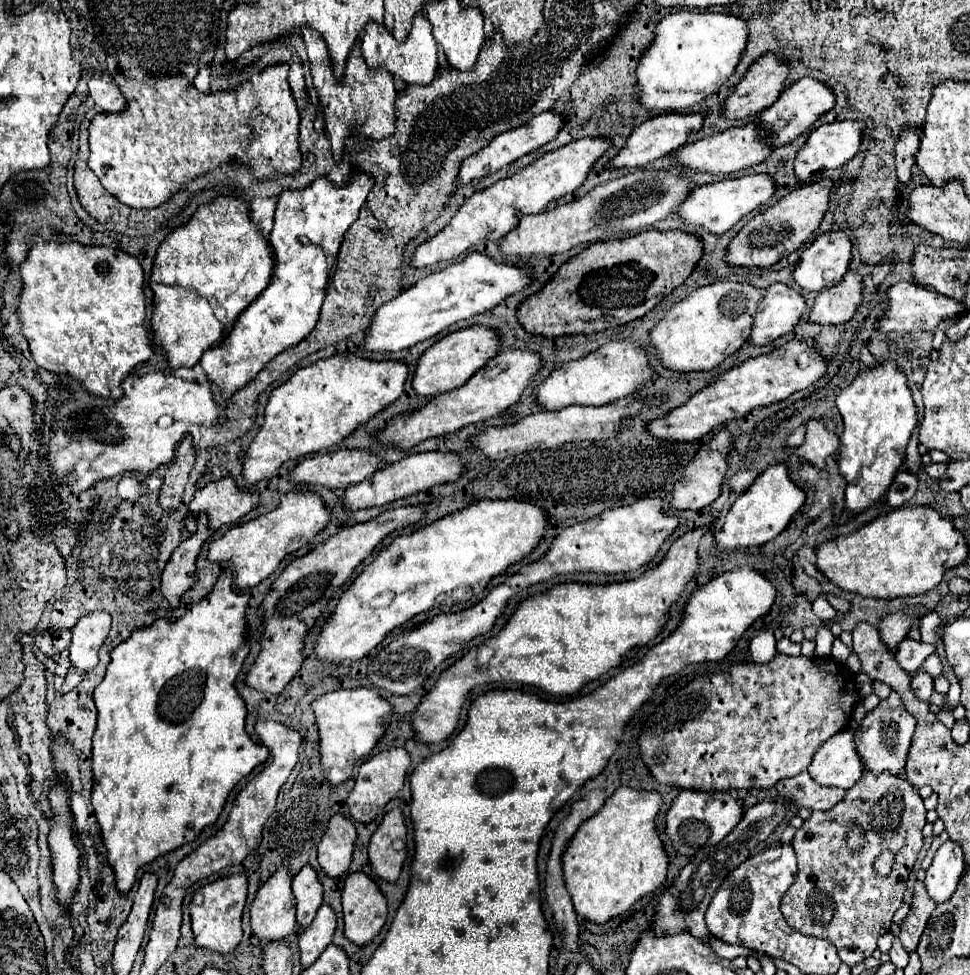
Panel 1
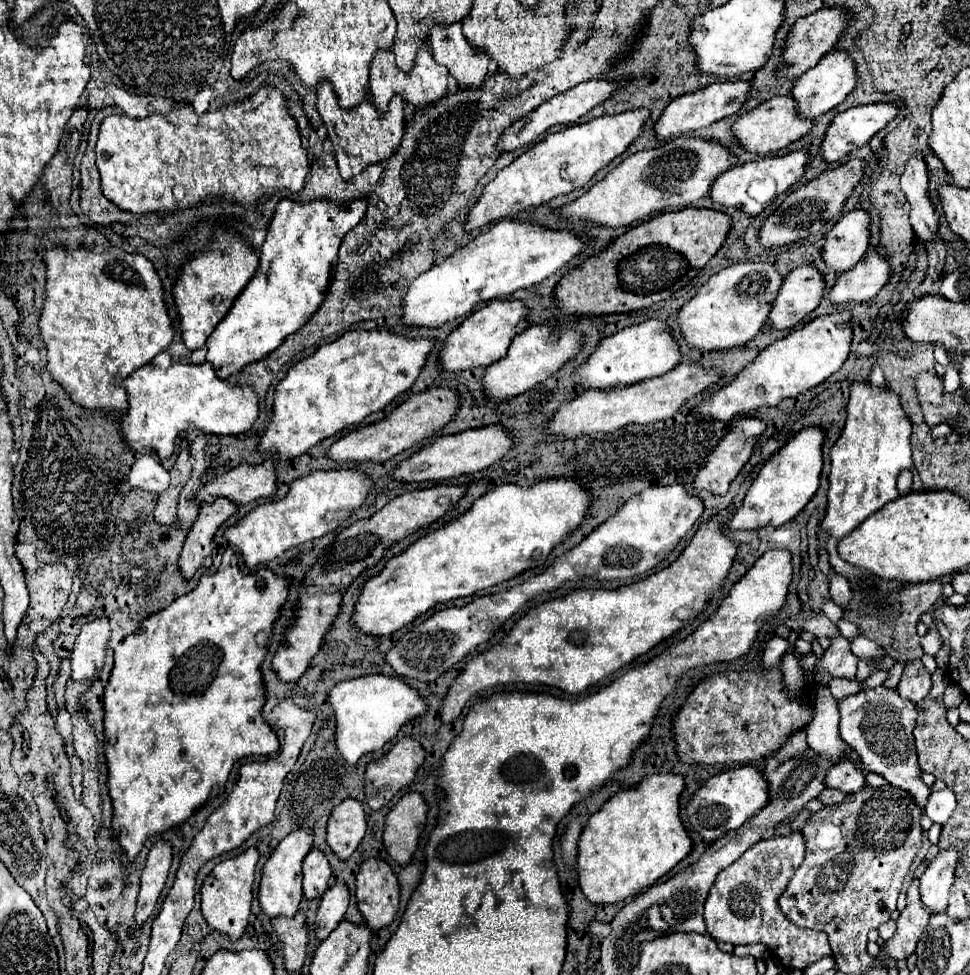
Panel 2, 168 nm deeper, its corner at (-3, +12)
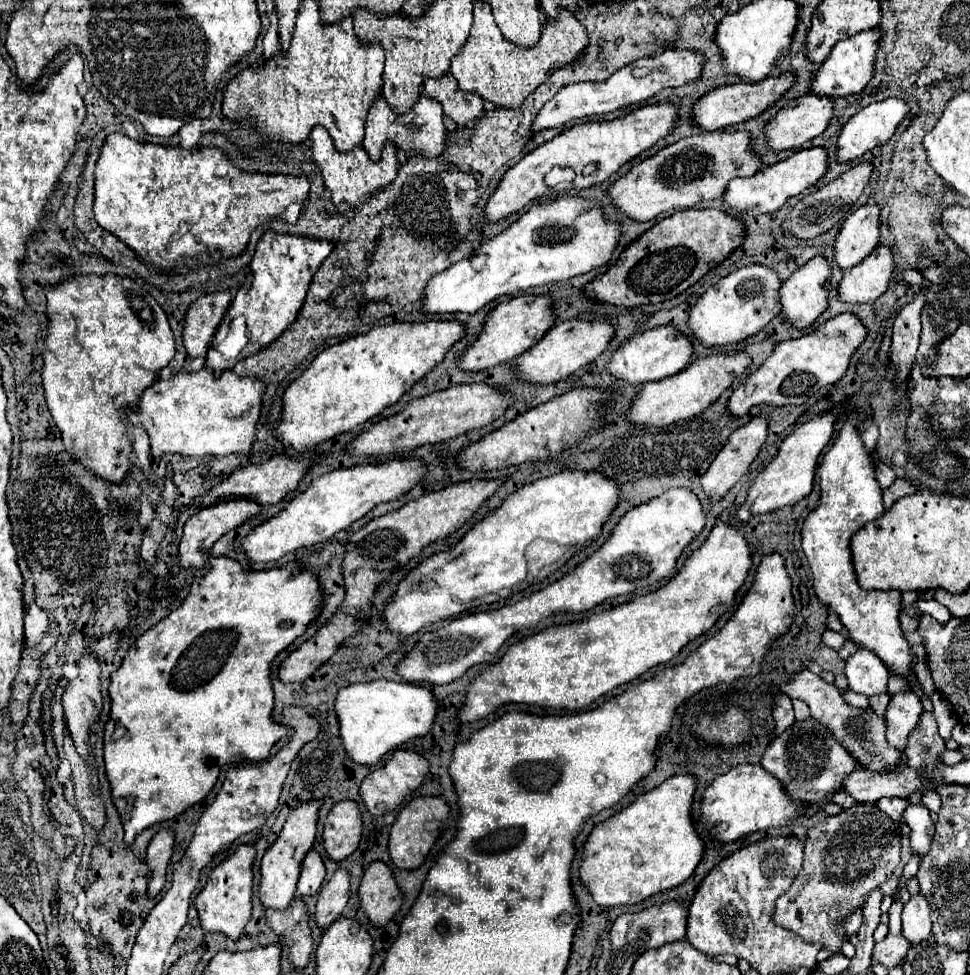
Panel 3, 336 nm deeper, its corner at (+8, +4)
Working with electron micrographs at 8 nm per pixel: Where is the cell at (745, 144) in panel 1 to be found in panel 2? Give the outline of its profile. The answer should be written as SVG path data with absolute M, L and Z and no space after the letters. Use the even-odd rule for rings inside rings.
M787 94L787 96L775 96L775 98L767 100L767 102L763 102L761 106L757 106L751 112L747 112L745 116L741 116L733 124L733 132L741 140L741 144L747 150L751 150L755 154L761 154L761 156L785 148L787 144L791 144L791 142L807 136L811 130L813 130L813 120L799 118L797 102L795 102L795 98L791 94Z

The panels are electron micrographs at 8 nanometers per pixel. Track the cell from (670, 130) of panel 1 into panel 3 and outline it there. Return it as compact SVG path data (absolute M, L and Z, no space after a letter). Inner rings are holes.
M790 72L786 74L774 74L760 82L740 82L732 86L718 86L710 92L706 92L694 106L692 106L692 124L700 126L702 130L724 130L726 126L740 124L744 120L750 120L758 114L762 114L772 102L776 102L794 82L794 76Z

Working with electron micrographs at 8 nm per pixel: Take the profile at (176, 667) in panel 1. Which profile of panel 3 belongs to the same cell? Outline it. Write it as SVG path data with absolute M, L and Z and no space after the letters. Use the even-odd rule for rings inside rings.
M224 556L212 558L210 564L212 564L212 568L206 572L206 576L194 578L192 590L186 596L186 600L180 604L180 608L172 610L164 620L160 620L156 626L146 630L134 642L134 646L128 648L120 668L116 672L112 672L112 676L110 676L108 692L110 692L112 706L110 706L110 718L108 718L106 730L104 730L104 768L106 768L106 778L110 782L110 788L112 788L112 802L120 814L120 820L122 820L124 842L128 846L146 828L150 828L158 822L164 822L164 820L172 820L172 818L180 816L182 812L186 812L188 808L192 808L194 804L202 802L208 796L208 792L212 790L212 786L216 784L216 778L224 764L242 762L242 760L252 760L252 762L266 760L272 746L280 738L292 734L286 726L270 720L270 712L274 706L274 692L270 686L270 662L276 658L276 654L280 650L284 650L298 636L302 636L306 626L310 624L310 620L316 618L316 614L322 606L320 586L316 582L316 578L312 574L308 574L298 562L290 562L284 568L272 568L272 570L262 570L262 572L244 572L236 560L230 560Z

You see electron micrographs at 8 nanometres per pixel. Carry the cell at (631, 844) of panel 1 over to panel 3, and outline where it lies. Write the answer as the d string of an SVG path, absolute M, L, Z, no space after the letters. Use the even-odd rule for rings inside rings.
M690 774L672 776L594 826L582 846L580 880L598 906L640 904L652 894L682 884L694 872L704 850L690 822L694 790L696 782Z

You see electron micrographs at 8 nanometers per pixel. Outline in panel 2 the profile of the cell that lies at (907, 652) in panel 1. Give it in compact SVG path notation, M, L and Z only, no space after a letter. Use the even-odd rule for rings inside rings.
M895 664L889 672L887 672L887 680L883 682L883 686L885 688L897 688L897 684L899 684L899 680L901 680L901 674L903 674L903 668L905 668L905 664Z

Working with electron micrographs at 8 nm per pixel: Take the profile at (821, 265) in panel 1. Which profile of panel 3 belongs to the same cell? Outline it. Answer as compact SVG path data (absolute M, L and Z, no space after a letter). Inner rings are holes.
M866 204L852 212L836 234L834 262L840 270L860 264L880 240L880 206Z

